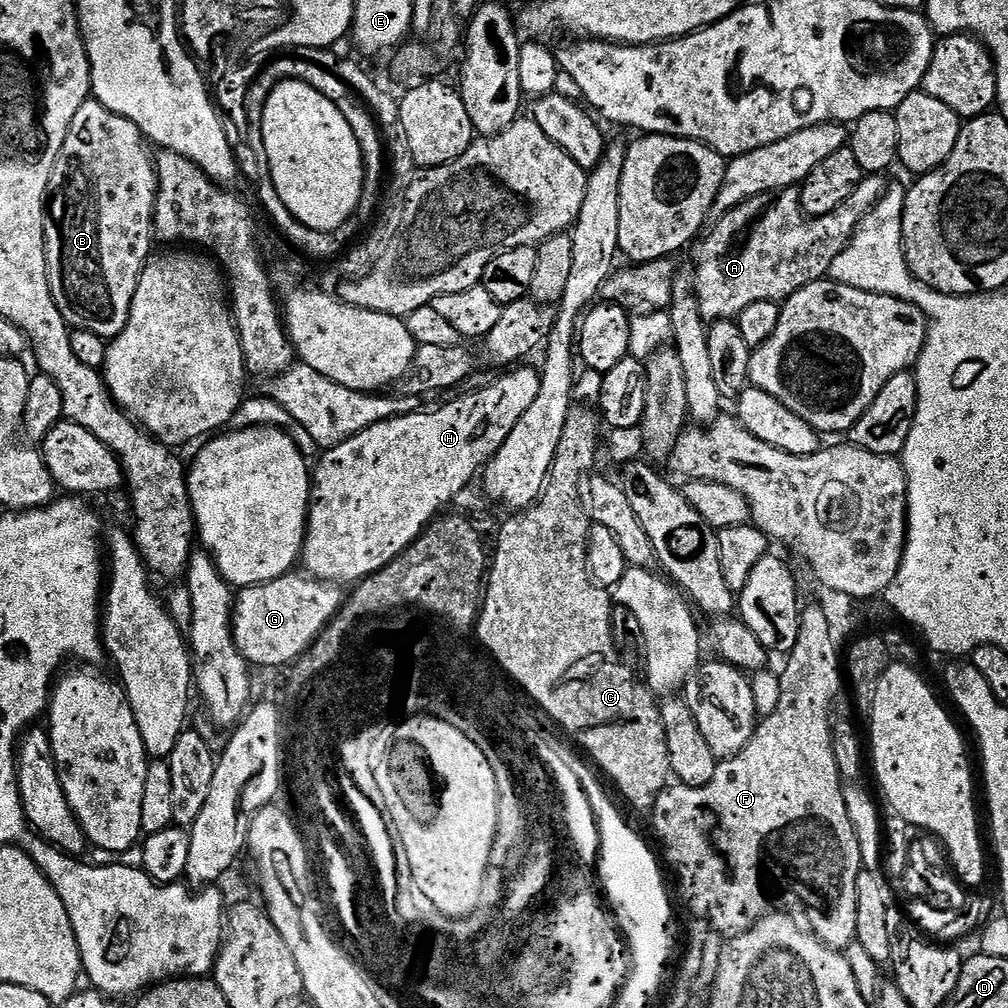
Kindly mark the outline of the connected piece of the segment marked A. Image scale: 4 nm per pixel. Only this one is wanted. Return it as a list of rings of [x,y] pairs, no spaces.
[[[880,174],[865,175],[864,181],[838,206],[838,210],[830,210],[825,216],[809,217],[800,209],[799,187],[784,188],[781,192],[767,192],[745,200],[736,208],[731,208],[725,216],[715,221],[712,233],[695,245],[696,266],[695,294],[698,300],[699,312],[707,323],[716,320],[738,318],[742,310],[754,302],[775,300],[783,302],[792,296],[802,286],[815,280],[823,280],[828,276],[830,266],[838,254],[852,240],[856,227],[863,222],[864,215],[879,202],[886,187],[885,177]]]

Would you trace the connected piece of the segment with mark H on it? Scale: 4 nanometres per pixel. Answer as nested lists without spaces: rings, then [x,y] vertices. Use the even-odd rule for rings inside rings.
[[[516,366],[505,371],[508,373],[505,376],[498,377],[493,384],[488,384],[485,388],[478,389],[477,392],[468,392],[465,396],[460,396],[457,400],[452,400],[449,404],[434,409],[433,412],[408,412],[406,414],[404,412],[390,417],[388,420],[380,421],[360,433],[348,436],[340,445],[321,451],[315,461],[314,471],[310,476],[311,500],[308,506],[308,526],[304,534],[304,551],[302,553],[302,564],[308,567],[305,569],[318,580],[333,582],[352,580],[351,582],[359,582],[365,580],[370,574],[382,570],[390,561],[402,555],[419,538],[420,533],[441,515],[444,509],[440,508],[446,507],[475,476],[477,479],[478,473],[492,459],[495,452],[500,449],[502,442],[506,442],[506,438],[510,434],[510,430],[514,430],[518,418],[522,418],[522,414],[526,414],[526,410],[530,410],[530,402],[534,402],[534,398],[538,398],[540,372],[537,369],[520,367],[524,366]]]

